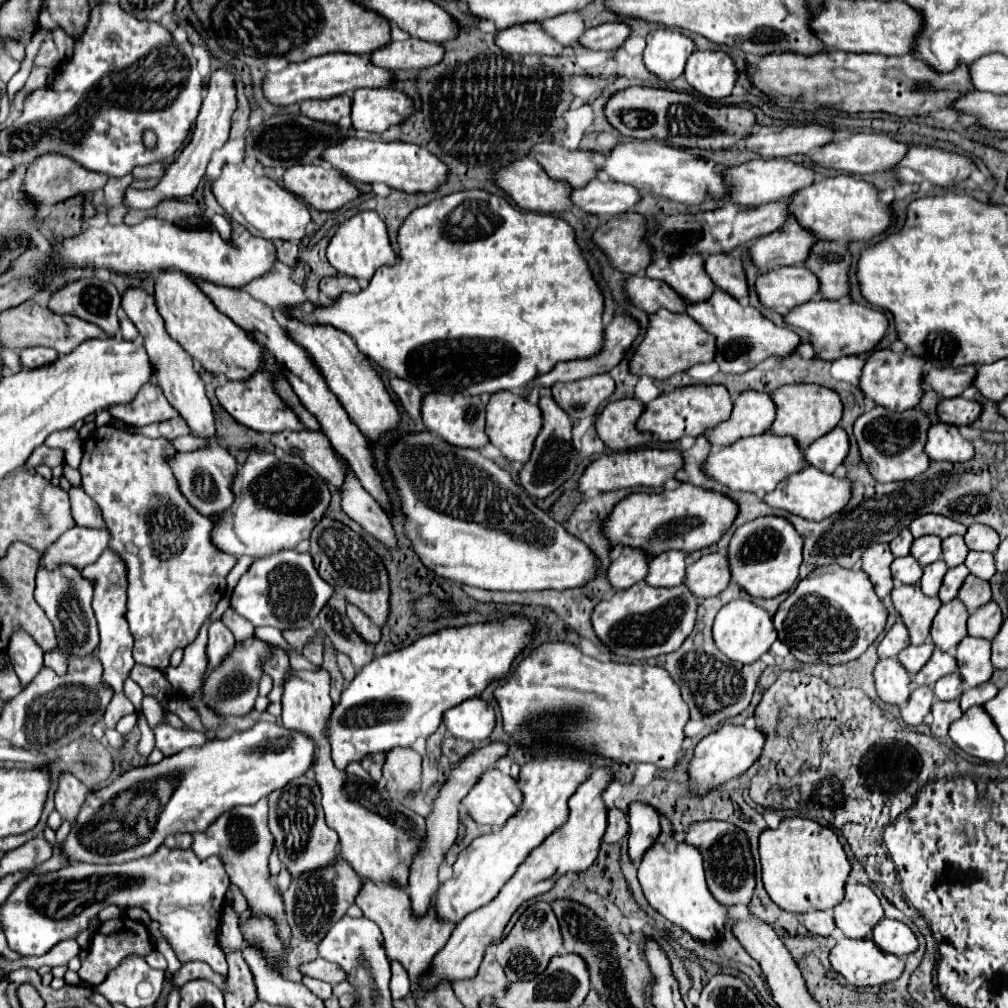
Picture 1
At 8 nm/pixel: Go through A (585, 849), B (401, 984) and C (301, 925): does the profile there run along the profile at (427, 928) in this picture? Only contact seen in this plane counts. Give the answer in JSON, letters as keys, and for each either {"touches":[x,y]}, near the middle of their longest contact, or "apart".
{"A":{"touches":[436,953]},"B":{"touches":[405,969]},"C":{"touches":[359,891]}}

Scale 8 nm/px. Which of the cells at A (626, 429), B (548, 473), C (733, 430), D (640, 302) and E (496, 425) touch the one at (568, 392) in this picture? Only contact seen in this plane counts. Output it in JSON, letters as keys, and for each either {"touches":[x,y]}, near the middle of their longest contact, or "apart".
{"A":{"touches":[601,407]},"B":{"touches":[561,407]},"C":"apart","D":"apart","E":"apart"}

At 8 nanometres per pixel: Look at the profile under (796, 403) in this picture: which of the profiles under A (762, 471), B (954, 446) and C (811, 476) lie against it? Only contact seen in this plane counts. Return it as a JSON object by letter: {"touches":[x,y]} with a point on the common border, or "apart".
{"A":{"touches":[788,435]},"B":"apart","C":"apart"}

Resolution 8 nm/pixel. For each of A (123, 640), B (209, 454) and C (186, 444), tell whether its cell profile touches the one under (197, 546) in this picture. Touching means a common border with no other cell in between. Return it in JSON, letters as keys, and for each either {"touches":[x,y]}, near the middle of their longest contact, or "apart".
{"A":{"touches":[126,600]},"B":{"touches":[183,492]},"C":{"touches":[174,446]}}

